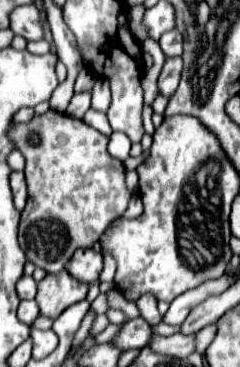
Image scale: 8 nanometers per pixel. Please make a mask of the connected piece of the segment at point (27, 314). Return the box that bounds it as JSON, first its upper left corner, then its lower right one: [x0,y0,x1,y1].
[17,301,39,325]

